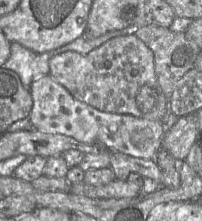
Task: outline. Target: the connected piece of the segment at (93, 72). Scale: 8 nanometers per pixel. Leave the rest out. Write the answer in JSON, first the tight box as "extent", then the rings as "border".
{"extent":[49,31,169,122],"border":[[[133,31],[113,37],[86,54],[65,51],[49,60],[49,75],[79,101],[98,110],[163,122],[169,100],[155,74],[154,54]]]}

